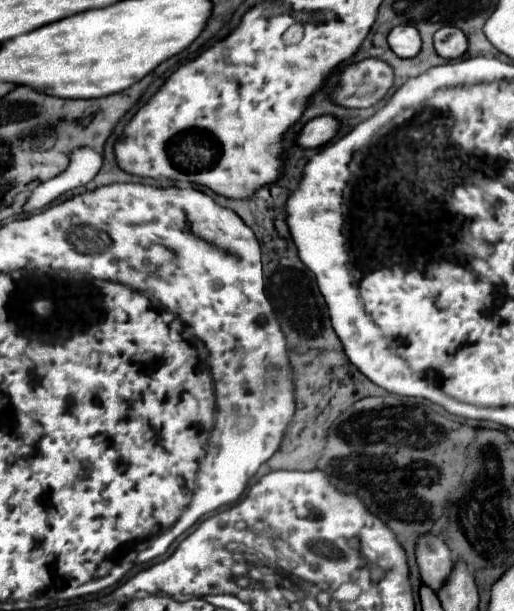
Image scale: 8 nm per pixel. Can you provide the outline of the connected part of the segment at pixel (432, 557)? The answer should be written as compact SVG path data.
M418 536L416 540L416 564L422 580L438 592L442 582L448 578L454 556L438 536Z

